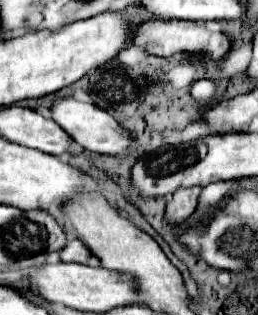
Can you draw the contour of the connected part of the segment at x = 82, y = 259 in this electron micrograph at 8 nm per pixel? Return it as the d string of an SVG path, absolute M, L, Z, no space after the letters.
M73 240L69 246L65 246L61 250L61 260L75 262L75 264L87 264L87 266L101 266L99 258L95 258L81 240Z

